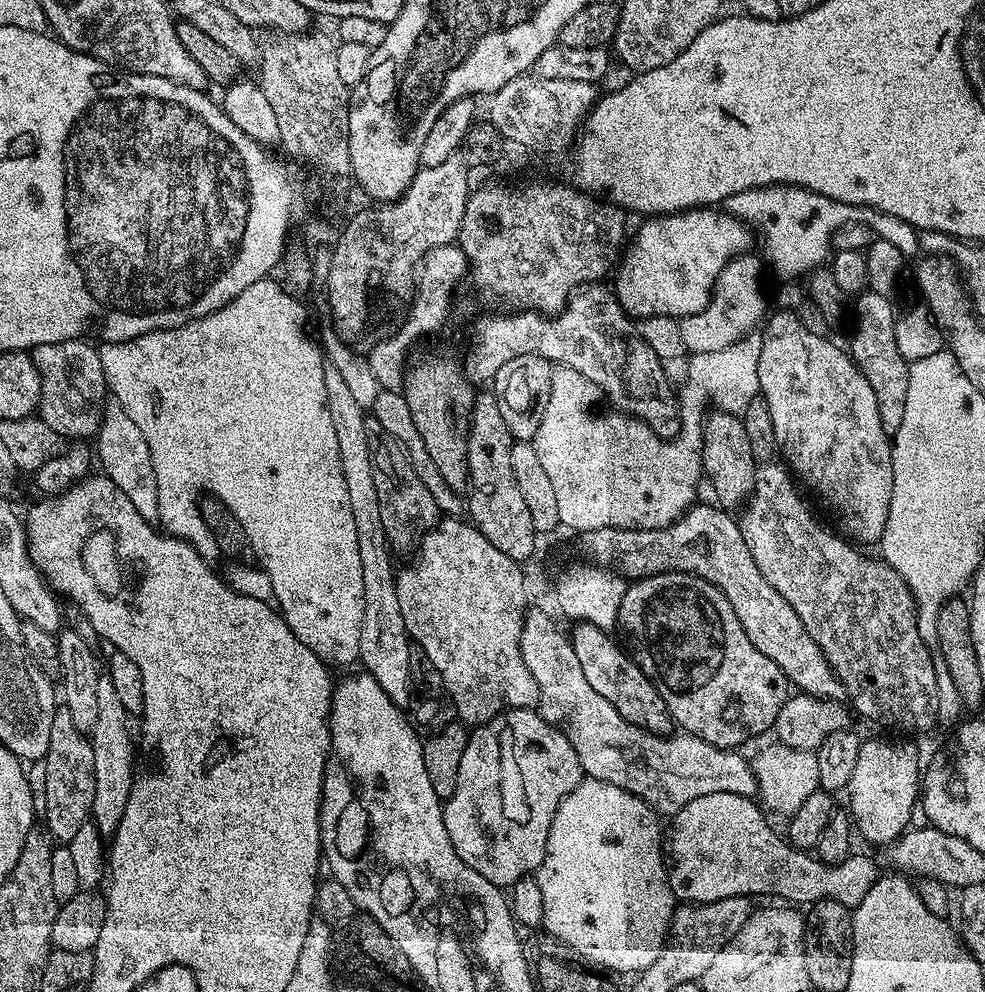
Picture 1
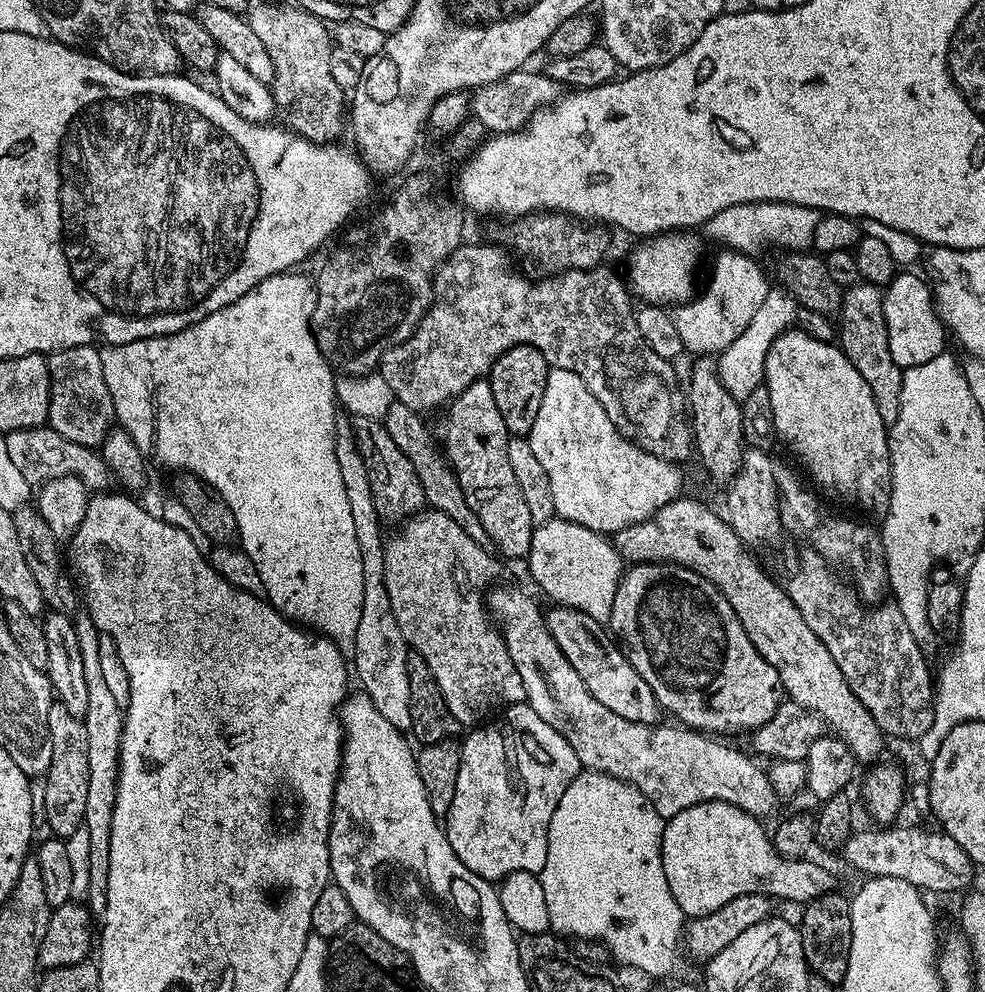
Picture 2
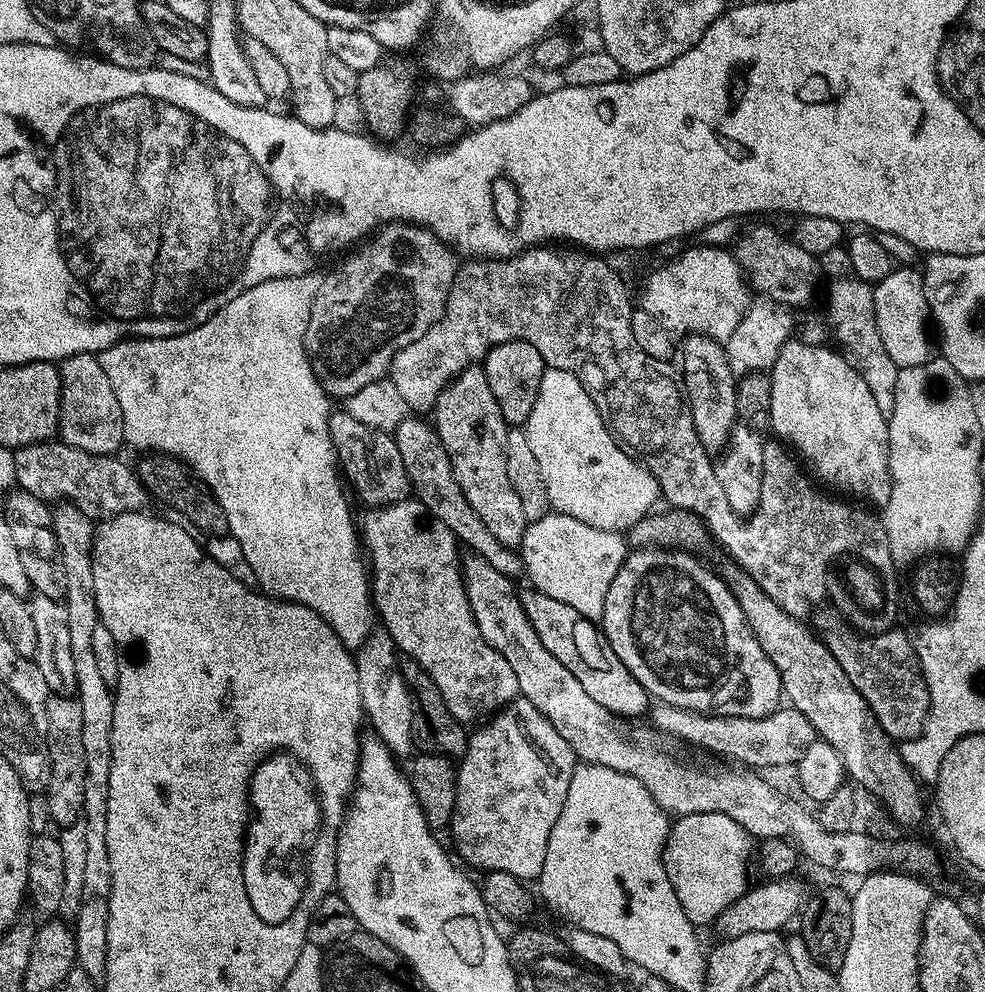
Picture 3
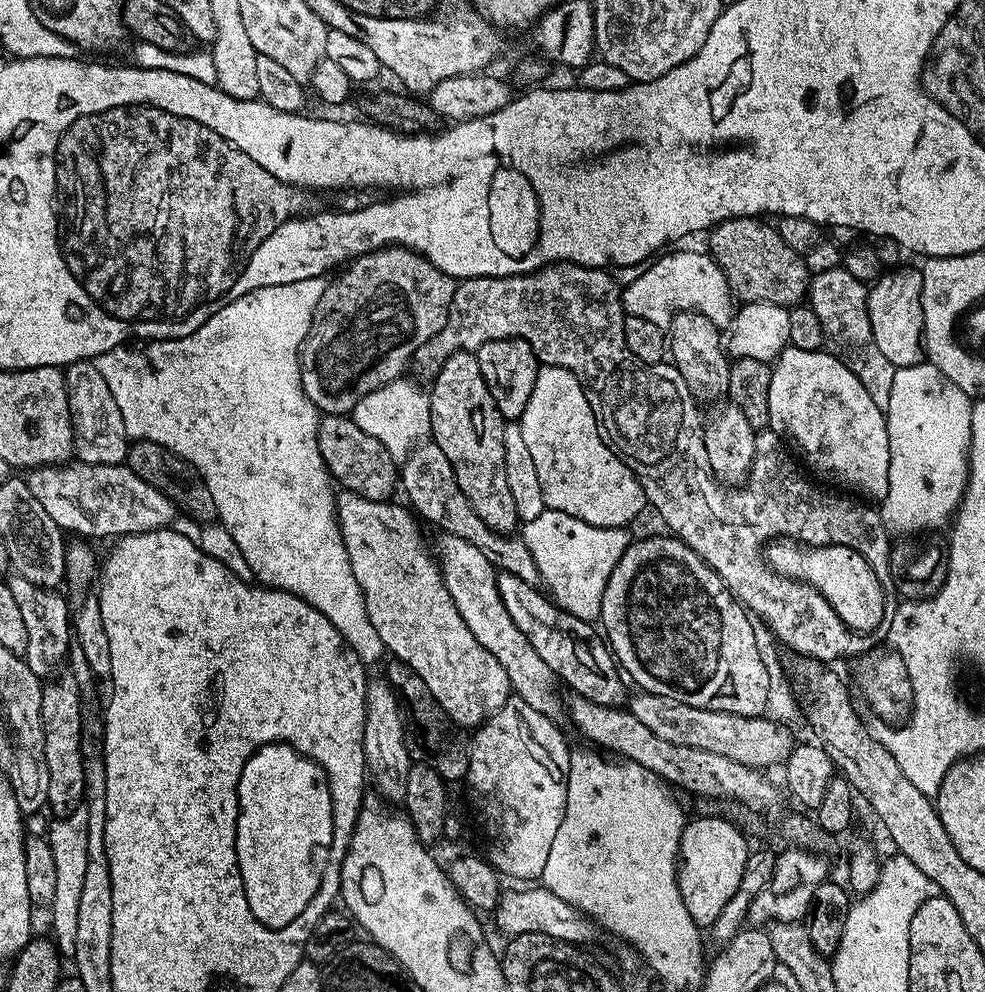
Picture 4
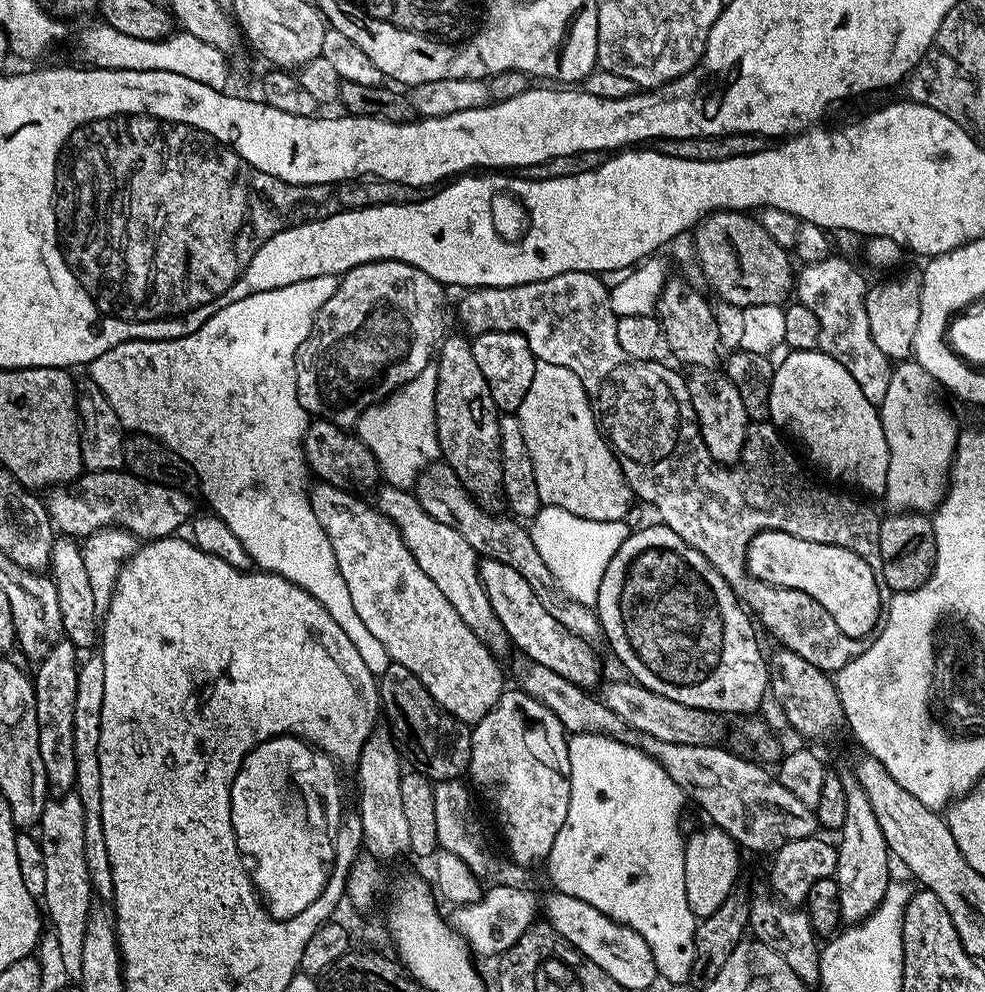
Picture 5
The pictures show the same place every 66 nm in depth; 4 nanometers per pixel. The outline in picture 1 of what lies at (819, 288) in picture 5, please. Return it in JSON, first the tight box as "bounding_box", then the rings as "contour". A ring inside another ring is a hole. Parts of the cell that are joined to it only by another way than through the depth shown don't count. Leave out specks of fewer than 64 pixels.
{"bounding_box":[850,290,909,434],"contour":[[[865,290],[855,297],[856,333],[852,336],[850,355],[860,367],[860,373],[870,382],[870,390],[878,398],[878,414],[882,418],[882,430],[895,434],[902,426],[902,414],[906,414],[906,386],[908,385],[909,361],[898,354],[898,342],[894,342],[894,326],[898,315],[892,309],[889,297]]]}

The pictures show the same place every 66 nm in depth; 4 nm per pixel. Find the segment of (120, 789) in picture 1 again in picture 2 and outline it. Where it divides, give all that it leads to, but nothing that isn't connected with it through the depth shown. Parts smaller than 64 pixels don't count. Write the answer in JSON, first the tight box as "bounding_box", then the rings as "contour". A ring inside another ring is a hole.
{"bounding_box":[74,615,124,914],"contour":[[[80,615],[75,617],[74,623],[78,636],[78,650],[82,650],[82,674],[86,678],[86,714],[83,722],[86,726],[86,754],[90,761],[83,823],[83,827],[90,830],[90,884],[86,905],[92,914],[102,914],[106,910],[110,870],[110,822],[114,818],[116,779],[120,769],[120,731],[124,725],[124,712],[122,705],[114,702],[114,697],[111,696],[102,675],[102,665],[98,659],[98,642],[102,633],[91,616]]]}

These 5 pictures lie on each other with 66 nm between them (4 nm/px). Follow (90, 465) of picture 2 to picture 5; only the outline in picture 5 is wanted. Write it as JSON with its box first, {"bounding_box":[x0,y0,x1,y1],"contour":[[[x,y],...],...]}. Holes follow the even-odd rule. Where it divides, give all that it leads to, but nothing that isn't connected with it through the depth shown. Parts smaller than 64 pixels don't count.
{"bounding_box":[46,470,193,538],"contour":[[[127,470],[114,472],[85,471],[80,479],[71,486],[57,486],[47,493],[46,507],[48,517],[53,525],[60,528],[65,537],[87,538],[100,528],[111,528],[113,525],[123,526],[137,538],[159,538],[179,533],[180,527],[193,519],[192,499],[183,488],[169,488],[166,484],[153,484],[139,480]]]}

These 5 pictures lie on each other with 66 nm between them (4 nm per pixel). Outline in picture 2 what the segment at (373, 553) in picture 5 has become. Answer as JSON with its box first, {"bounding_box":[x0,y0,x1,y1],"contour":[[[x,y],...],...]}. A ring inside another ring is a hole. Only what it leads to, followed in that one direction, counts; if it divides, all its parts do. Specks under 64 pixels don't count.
{"bounding_box":[384,510,526,726],"contour":[[[421,510],[416,515],[403,521],[401,528],[404,528],[401,532],[394,533],[392,537],[389,535],[384,545],[386,590],[389,591],[390,604],[393,607],[398,627],[402,630],[402,637],[405,638],[411,651],[417,652],[422,658],[426,658],[426,666],[430,666],[430,674],[434,674],[450,714],[454,714],[454,718],[461,726],[476,726],[487,721],[493,715],[492,708],[497,707],[496,709],[499,709],[501,706],[509,704],[525,703],[526,697],[522,677],[518,674],[514,662],[510,662],[510,654],[506,650],[503,635],[486,607],[486,593],[499,581],[496,579],[500,576],[499,562],[501,563],[501,561],[485,545],[474,542],[474,538],[470,538],[470,534],[466,534],[466,530],[462,530],[462,526],[458,526],[458,522],[454,522],[454,518],[450,518],[450,514],[442,514],[435,510]]]}

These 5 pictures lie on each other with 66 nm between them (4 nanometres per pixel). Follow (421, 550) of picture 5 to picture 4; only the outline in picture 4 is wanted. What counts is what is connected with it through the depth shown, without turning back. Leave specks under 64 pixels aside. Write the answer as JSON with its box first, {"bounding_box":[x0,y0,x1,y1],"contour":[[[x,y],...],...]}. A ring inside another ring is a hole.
{"bounding_box":[438,534,562,718],"contour":[[[447,534],[441,535],[440,556],[438,552],[438,563],[440,573],[446,582],[446,590],[450,590],[450,598],[454,598],[454,606],[458,606],[458,614],[462,614],[462,622],[466,622],[466,627],[470,629],[470,634],[498,658],[502,665],[502,670],[506,670],[506,678],[512,684],[512,692],[519,699],[525,700],[534,710],[538,710],[544,716],[553,718],[561,715],[562,704],[556,701],[557,677],[553,676],[550,666],[538,658],[534,646],[514,626],[514,618],[506,614],[506,606],[502,606],[502,598],[498,594],[496,578],[497,569],[492,567],[492,563],[474,546],[474,542],[466,542],[466,538],[458,538]]]}

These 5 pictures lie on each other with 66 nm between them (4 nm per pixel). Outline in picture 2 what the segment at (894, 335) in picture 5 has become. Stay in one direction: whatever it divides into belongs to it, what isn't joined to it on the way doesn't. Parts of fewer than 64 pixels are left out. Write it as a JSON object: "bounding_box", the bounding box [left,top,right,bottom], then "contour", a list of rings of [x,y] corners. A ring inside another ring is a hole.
{"bounding_box":[882,270,946,368],"contour":[[[916,270],[897,271],[895,278],[883,289],[882,310],[886,314],[886,334],[890,342],[890,356],[901,368],[923,366],[930,358],[945,355],[946,329],[936,313],[936,301],[929,281]]]}

